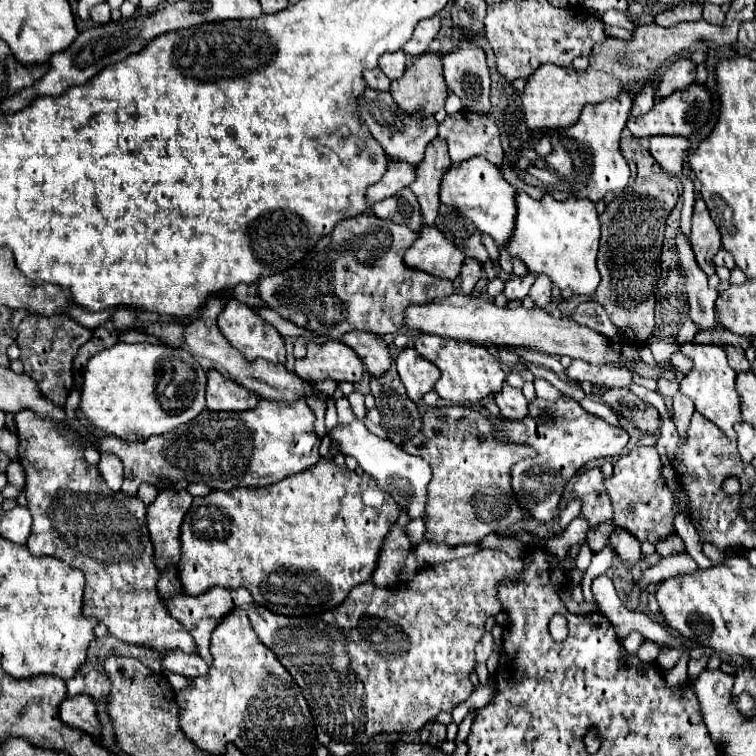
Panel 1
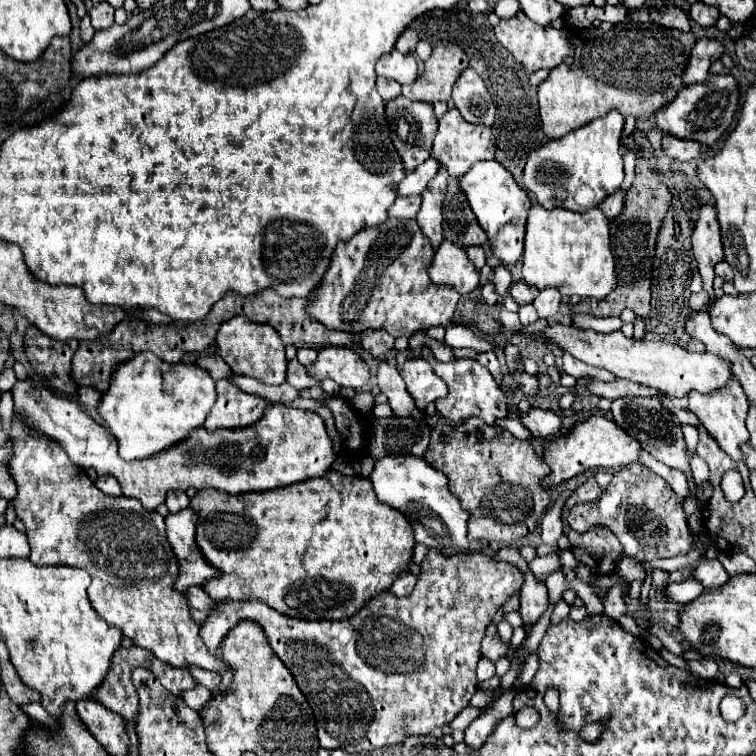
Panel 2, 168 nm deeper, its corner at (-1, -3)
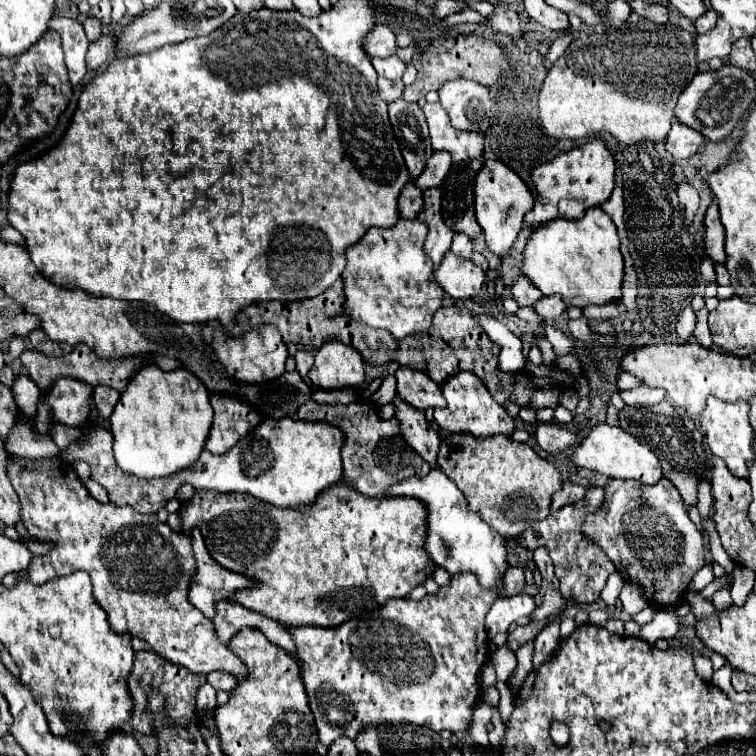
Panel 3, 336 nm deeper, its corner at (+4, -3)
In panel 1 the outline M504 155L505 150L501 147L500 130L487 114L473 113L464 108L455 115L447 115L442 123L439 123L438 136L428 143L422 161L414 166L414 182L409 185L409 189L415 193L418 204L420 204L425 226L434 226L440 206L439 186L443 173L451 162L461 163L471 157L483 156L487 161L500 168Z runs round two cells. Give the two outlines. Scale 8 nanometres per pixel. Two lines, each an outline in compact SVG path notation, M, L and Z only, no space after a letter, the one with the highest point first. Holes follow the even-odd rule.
M466 110L458 111L439 123L438 136L447 141L451 162L461 163L471 157L483 156L487 161L499 167L503 163L505 150L501 147L501 134L494 121L487 114L473 113Z
M437 136L428 143L422 161L414 166L415 178L409 189L415 193L420 204L425 226L434 226L440 206L439 186L450 164L447 141Z

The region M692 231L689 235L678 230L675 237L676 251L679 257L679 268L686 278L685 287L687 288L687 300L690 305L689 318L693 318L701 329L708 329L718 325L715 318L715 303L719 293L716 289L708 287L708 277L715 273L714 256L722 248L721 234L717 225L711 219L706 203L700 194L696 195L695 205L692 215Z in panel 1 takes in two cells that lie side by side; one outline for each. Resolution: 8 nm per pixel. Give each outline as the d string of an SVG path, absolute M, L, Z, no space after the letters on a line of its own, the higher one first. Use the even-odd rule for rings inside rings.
M700 194L696 195L691 221L692 231L688 236L696 262L706 275L713 275L715 273L714 256L722 248L721 234Z
M681 230L677 232L675 245L679 257L679 268L686 278L686 294L690 305L689 318L693 318L702 330L717 326L715 303L719 293L716 289L708 287L709 276L696 262L689 236Z

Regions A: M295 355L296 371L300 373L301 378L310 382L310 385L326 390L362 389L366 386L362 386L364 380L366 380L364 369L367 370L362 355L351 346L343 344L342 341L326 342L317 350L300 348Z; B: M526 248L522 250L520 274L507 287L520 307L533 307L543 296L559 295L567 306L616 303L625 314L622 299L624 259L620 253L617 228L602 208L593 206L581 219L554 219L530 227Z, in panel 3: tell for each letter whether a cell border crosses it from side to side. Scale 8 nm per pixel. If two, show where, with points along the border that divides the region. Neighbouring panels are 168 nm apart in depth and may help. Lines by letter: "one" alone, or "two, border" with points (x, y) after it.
A: two, border (314, 350), (313, 362), (307, 374), (309, 381)
B: two, border (521, 275), (524, 275), (544, 295)

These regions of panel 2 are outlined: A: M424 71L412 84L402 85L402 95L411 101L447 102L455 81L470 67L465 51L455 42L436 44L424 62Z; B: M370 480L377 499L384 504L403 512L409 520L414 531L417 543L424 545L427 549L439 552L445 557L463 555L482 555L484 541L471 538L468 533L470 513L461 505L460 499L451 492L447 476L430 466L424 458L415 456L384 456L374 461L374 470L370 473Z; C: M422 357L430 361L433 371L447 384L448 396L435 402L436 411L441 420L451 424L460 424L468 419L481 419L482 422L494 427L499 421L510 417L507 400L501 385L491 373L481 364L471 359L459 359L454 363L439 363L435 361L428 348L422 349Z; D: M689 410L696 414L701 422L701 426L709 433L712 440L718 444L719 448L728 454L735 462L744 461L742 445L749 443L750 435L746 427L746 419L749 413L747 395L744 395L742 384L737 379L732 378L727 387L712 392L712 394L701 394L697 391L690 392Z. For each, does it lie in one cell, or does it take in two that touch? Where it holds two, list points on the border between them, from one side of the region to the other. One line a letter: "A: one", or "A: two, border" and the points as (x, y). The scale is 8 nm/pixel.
A: one
B: one
C: one
D: one

